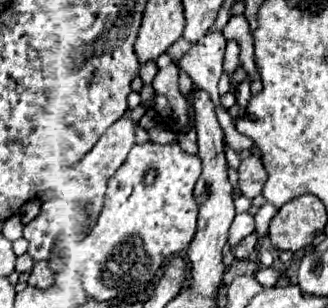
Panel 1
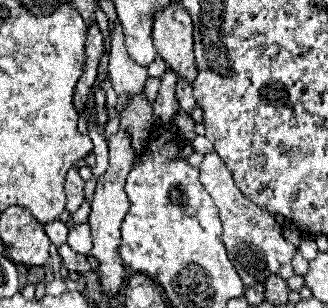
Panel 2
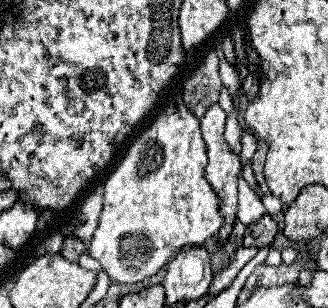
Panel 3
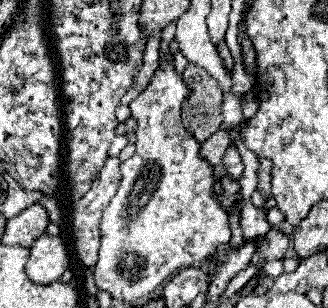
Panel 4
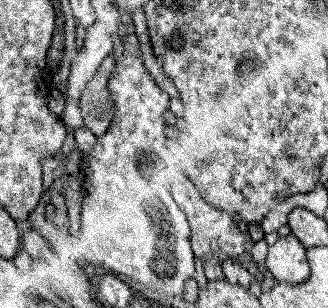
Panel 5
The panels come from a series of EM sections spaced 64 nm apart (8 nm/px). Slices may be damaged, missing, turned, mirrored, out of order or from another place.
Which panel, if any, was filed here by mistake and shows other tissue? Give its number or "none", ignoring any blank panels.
none

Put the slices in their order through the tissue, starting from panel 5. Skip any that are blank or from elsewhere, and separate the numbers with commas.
5, 4, 3, 2, 1

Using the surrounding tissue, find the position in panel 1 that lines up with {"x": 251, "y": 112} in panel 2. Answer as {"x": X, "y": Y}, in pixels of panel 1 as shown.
{"x": 80, "y": 81}

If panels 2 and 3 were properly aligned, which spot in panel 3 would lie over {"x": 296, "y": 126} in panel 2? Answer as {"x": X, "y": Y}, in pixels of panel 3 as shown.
{"x": 74, "y": 113}

